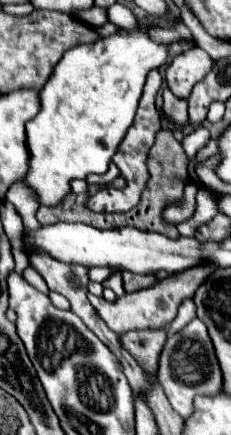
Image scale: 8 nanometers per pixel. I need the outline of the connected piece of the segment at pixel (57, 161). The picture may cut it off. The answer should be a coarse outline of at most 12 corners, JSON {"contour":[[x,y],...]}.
{"contour":[[141,32],[65,52],[25,124],[23,182],[57,206],[107,172],[147,72]]}

